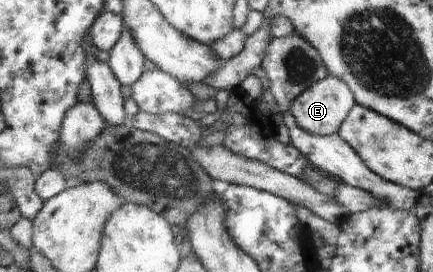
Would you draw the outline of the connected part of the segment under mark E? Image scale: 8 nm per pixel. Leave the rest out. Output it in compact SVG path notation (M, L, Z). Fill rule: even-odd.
M327 75L296 97L290 104L288 111L304 131L317 136L327 136L338 133L341 123L346 119L354 104L354 96L346 83L334 76Z

